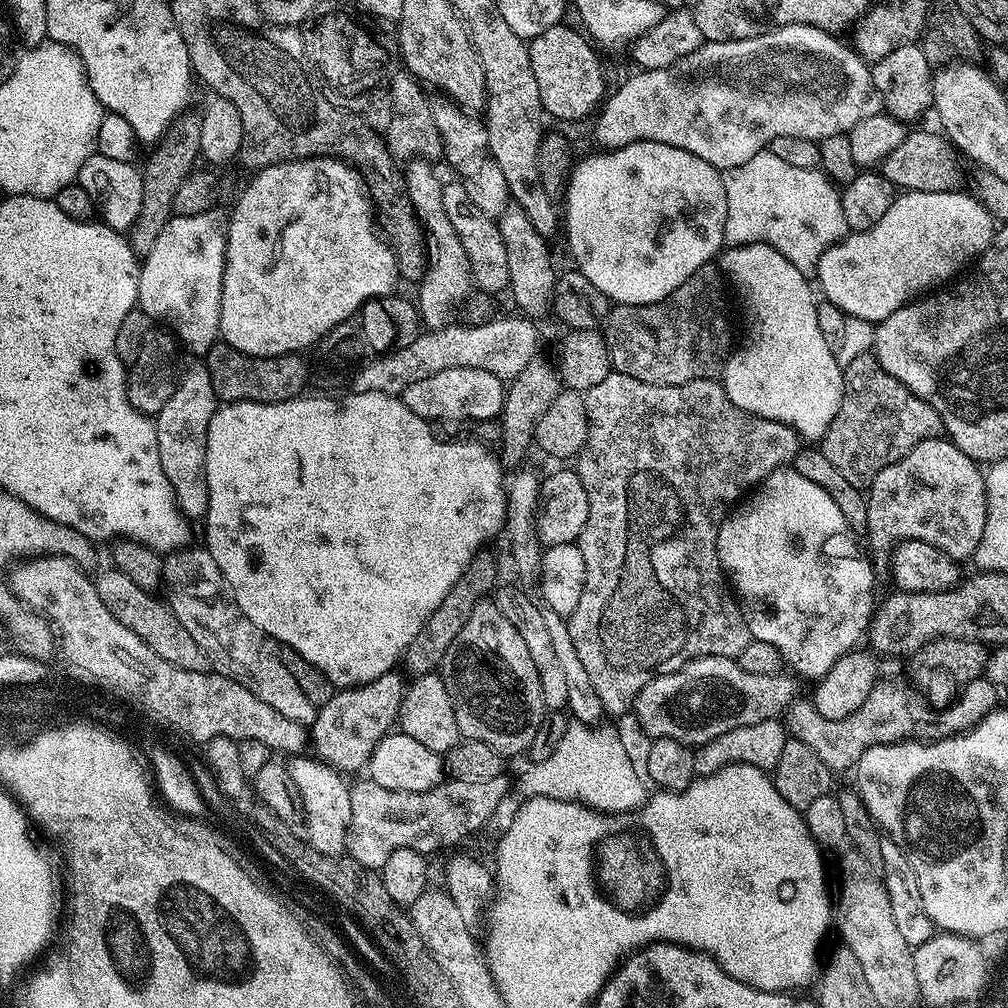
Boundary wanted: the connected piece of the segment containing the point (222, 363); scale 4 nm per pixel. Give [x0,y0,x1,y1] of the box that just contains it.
[206,342,308,404]

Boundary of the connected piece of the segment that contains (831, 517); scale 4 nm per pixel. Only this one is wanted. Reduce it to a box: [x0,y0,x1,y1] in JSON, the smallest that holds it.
[718,466,876,682]

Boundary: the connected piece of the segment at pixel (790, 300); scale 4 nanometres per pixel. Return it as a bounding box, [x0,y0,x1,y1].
[718,244,844,442]

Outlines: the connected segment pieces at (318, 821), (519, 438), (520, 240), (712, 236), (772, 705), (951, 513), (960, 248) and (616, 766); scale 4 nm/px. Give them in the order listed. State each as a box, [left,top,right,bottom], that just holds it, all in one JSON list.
[[287,754,352,857],[498,358,562,469],[498,206,558,322],[562,140,726,304],[634,656,798,746],[866,438,988,562],[814,190,994,322],[524,722,646,814]]

